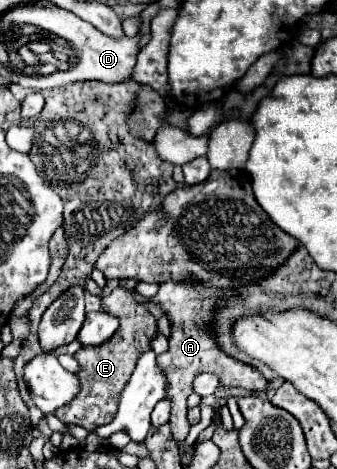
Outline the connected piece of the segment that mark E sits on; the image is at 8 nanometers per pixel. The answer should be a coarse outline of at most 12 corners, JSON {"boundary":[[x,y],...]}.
{"boundary":[[113,289],[121,327],[75,353],[81,389],[55,415],[87,431],[115,417],[137,359],[159,333],[151,301]]}

